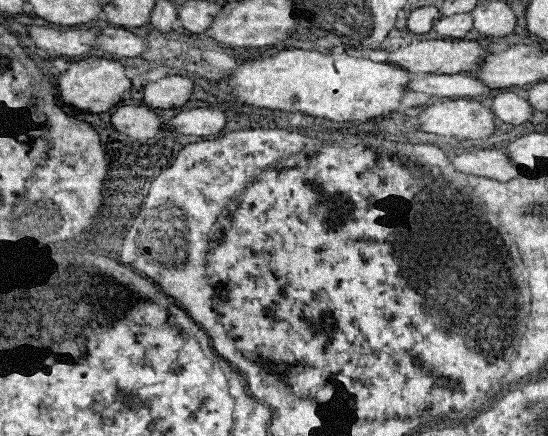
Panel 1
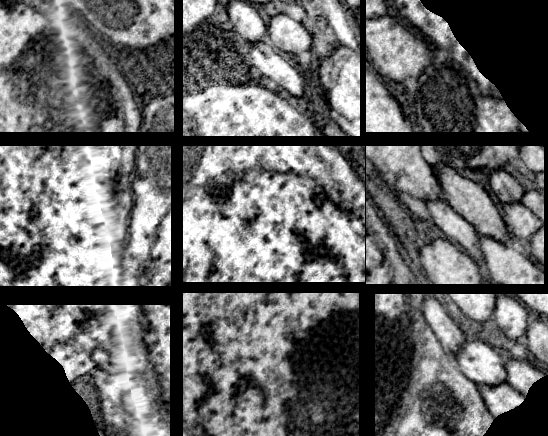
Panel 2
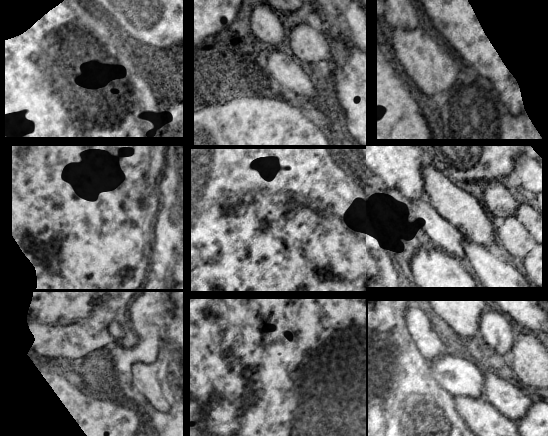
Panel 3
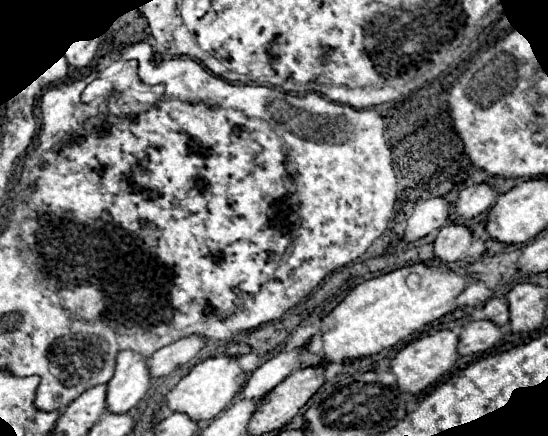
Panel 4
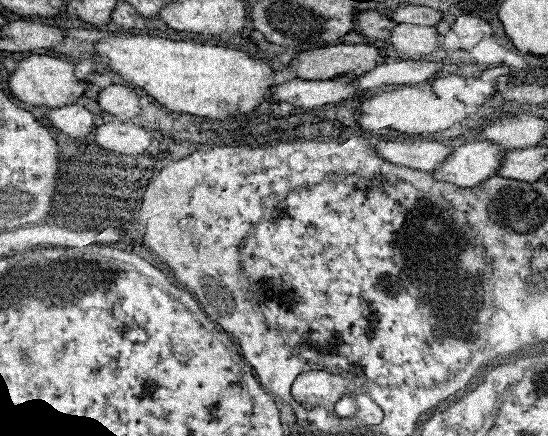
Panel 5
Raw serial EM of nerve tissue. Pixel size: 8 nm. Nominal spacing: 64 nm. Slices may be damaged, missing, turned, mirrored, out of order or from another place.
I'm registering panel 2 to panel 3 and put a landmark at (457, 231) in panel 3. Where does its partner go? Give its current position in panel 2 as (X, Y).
(459, 214)

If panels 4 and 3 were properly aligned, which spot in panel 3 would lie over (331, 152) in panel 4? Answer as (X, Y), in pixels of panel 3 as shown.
(214, 166)

